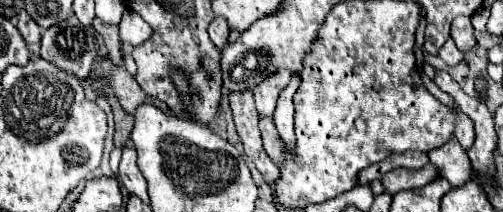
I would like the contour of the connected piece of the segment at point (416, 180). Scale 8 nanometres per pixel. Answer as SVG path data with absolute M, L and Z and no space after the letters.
M430 163L422 169L416 169L416 171L398 167L398 169L392 169L392 171L382 175L382 185L384 185L386 193L396 195L398 191L404 191L404 189L424 187L426 183L430 183L436 177L438 177L438 171Z

